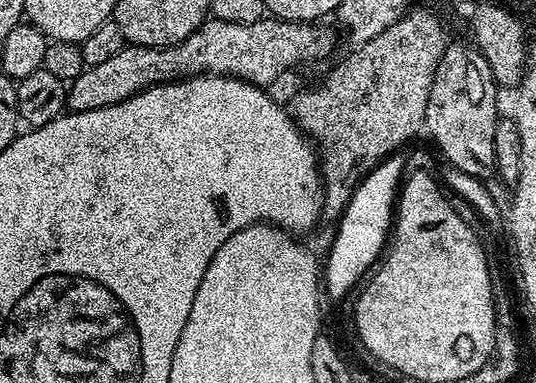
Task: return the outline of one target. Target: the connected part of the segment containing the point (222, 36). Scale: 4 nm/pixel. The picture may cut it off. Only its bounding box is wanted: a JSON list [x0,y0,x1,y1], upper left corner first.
[66,16,335,112]

